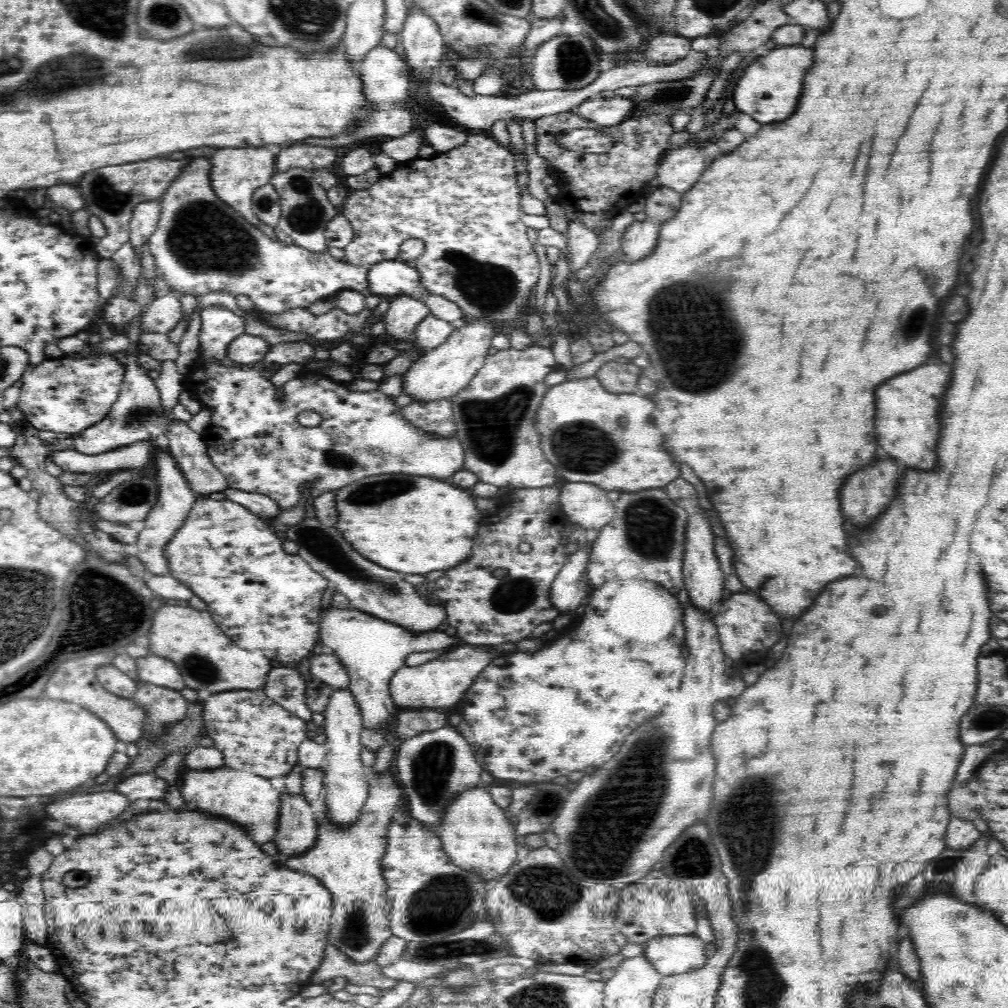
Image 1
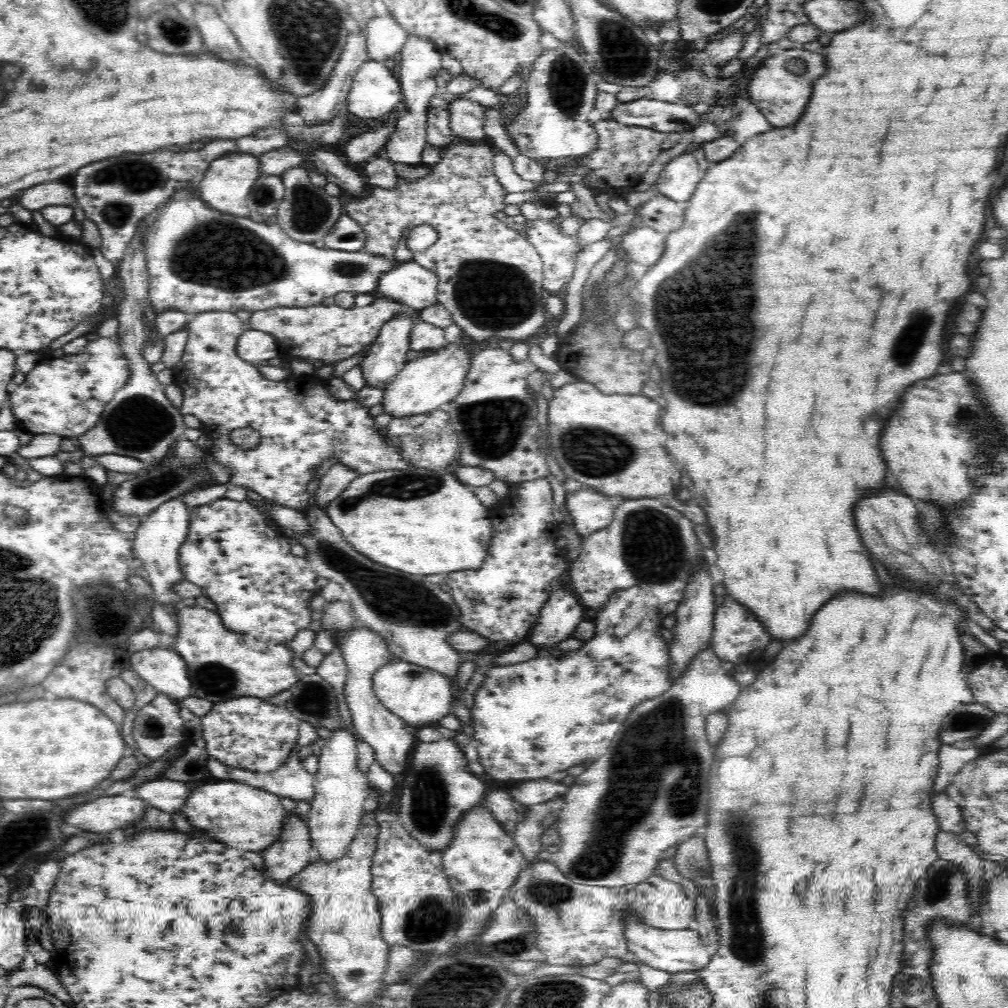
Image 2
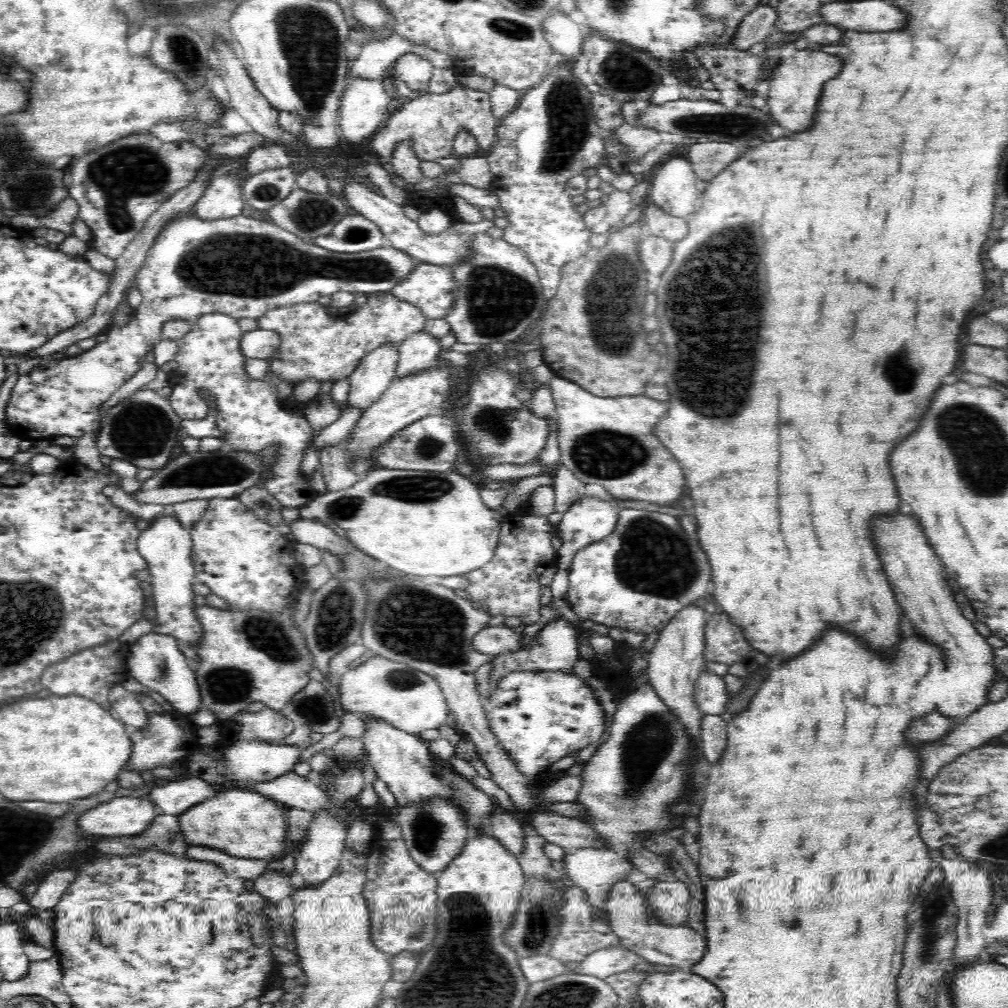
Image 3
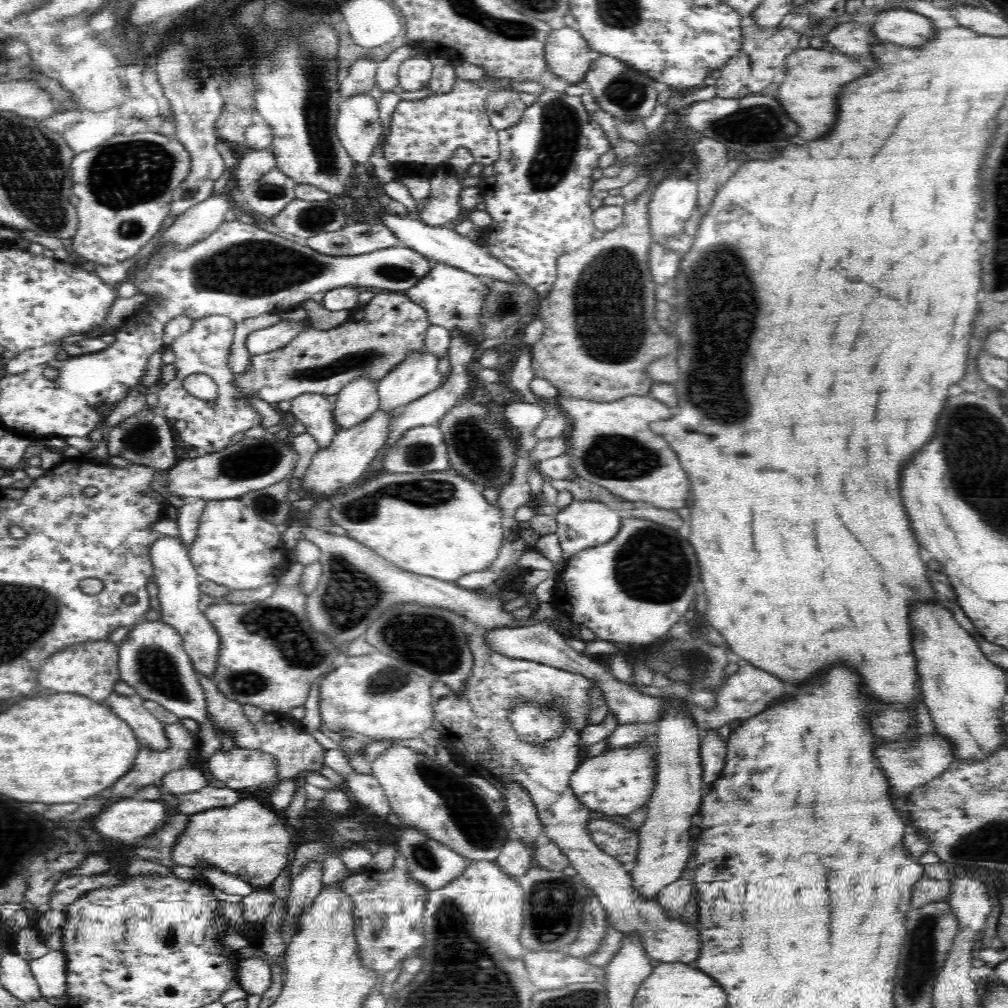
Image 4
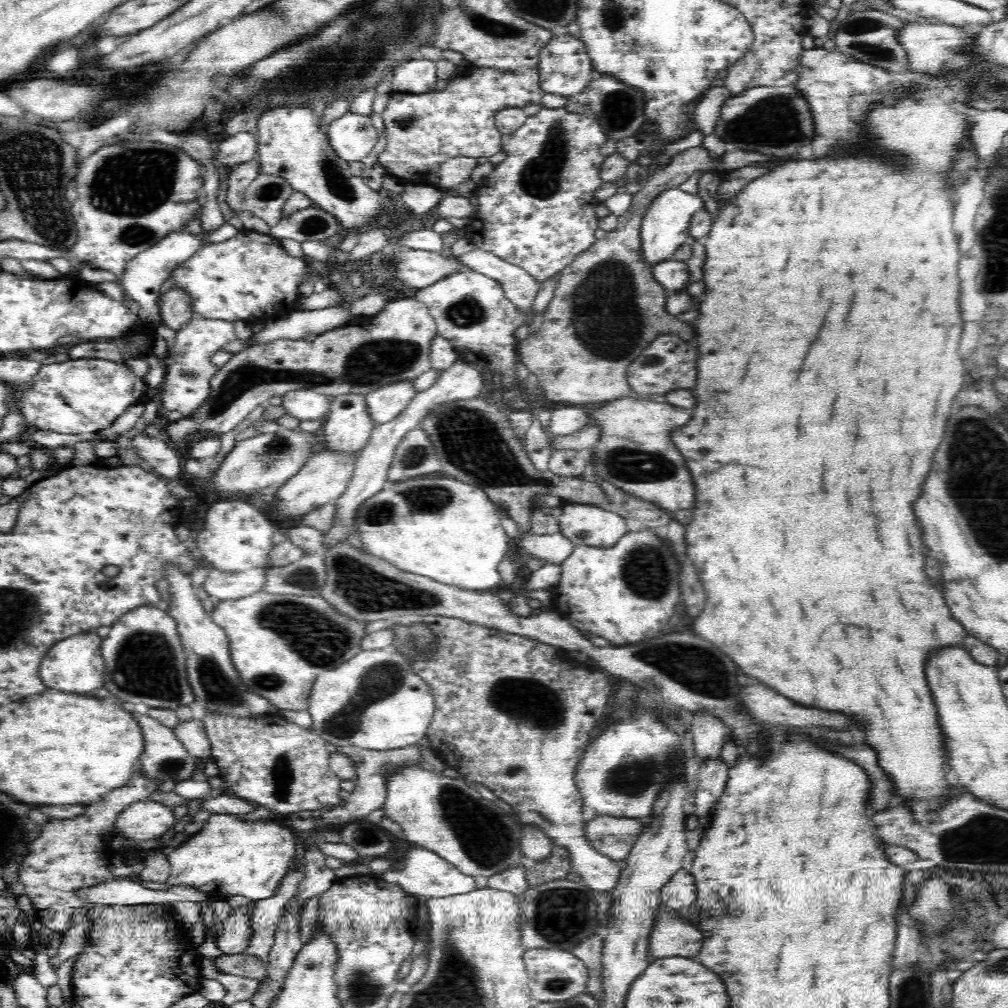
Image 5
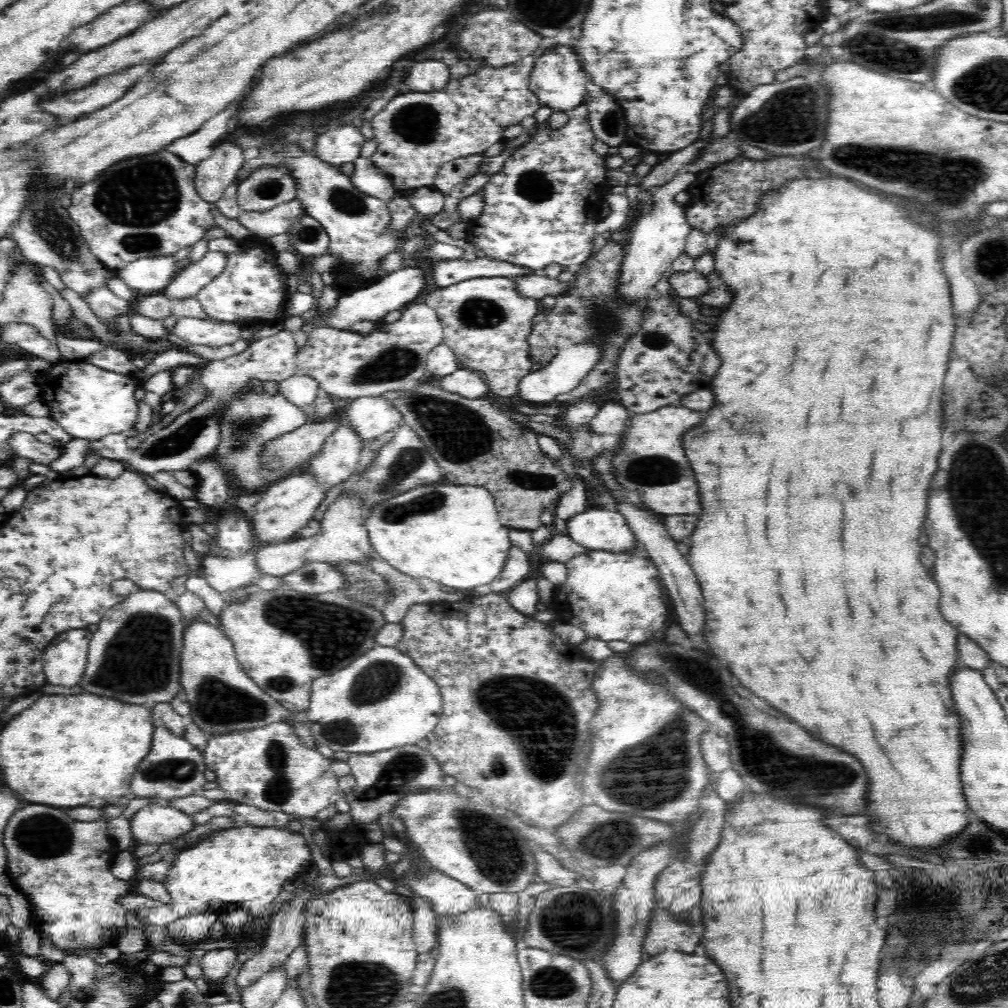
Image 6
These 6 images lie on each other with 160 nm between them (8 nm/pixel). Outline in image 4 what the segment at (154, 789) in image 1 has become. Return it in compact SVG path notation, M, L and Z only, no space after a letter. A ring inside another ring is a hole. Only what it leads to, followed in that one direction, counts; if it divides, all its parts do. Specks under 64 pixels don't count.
M209 785L196 792L175 795L178 798L176 812L193 815L209 808L232 806L240 800L239 791L230 787L216 788Z

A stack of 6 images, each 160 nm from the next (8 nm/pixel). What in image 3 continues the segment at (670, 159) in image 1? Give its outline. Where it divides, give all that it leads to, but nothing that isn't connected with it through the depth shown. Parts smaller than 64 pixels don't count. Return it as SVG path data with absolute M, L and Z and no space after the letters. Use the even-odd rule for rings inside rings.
M672 158L651 172L647 203L658 205L671 216L684 217L696 211L700 195L696 174L687 158Z

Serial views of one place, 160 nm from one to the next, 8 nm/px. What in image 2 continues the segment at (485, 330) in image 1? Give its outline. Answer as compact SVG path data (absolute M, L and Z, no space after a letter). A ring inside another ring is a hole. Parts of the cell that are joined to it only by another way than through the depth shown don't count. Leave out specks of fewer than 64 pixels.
M468 341L448 343L432 355L424 355L408 361L404 368L386 386L382 396L383 412L392 418L428 414L442 408L444 403L452 402L464 388L466 375L472 364L472 352L468 350Z

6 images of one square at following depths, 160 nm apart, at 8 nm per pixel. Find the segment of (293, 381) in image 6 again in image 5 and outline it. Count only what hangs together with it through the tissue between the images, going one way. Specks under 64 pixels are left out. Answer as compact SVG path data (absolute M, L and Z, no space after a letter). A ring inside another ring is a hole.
M312 389L293 390L282 397L285 411L302 421L324 418L329 411L330 403L325 394Z

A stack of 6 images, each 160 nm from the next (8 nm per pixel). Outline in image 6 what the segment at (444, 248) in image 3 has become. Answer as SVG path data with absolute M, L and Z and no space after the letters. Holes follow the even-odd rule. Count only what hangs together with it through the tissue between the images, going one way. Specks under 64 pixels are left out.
M541 269L530 274L512 277L516 281L516 289L524 298L542 299L544 296L558 296L570 292L570 282L560 282L556 278L546 276Z

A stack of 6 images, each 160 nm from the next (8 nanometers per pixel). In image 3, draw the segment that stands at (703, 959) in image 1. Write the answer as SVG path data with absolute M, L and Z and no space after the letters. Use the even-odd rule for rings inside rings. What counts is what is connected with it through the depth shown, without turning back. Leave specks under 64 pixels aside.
M626 880L612 884L605 901L608 922L614 934L620 939L624 948L643 956L648 962L664 968L689 970L698 964L707 949L706 937L694 931L688 924L672 927L662 924L650 907L645 891L638 885Z

